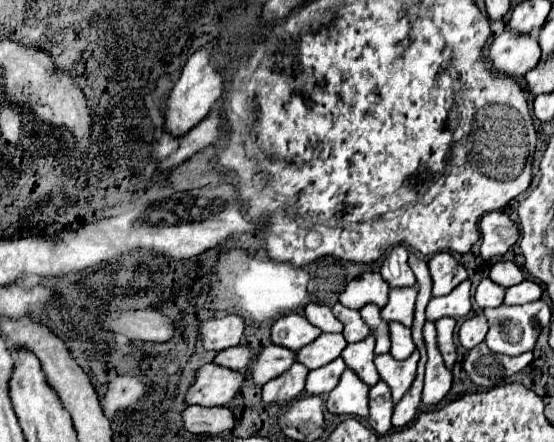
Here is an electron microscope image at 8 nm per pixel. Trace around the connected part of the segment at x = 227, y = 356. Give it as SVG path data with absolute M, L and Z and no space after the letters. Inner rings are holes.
M233 346L233 348L227 348L223 352L219 352L215 356L215 364L221 364L221 366L227 366L231 370L245 370L245 366L249 366L249 362L255 358L255 352L249 348L249 346Z

